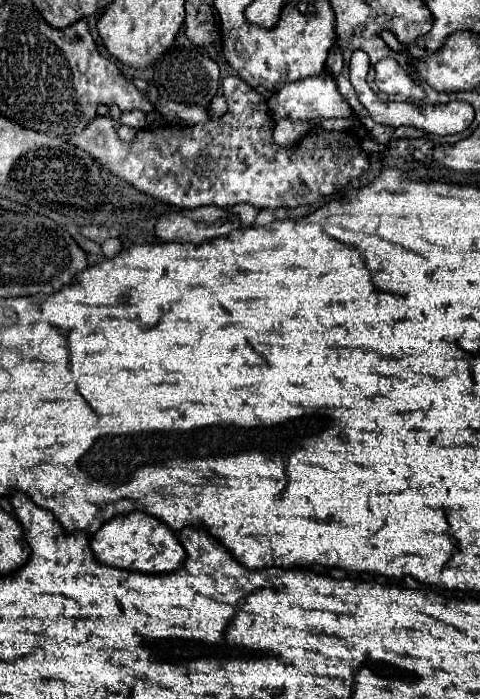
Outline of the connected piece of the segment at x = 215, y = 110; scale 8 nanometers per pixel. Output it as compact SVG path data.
M217 95L209 105L211 120L221 118L227 112L227 103L223 95Z

